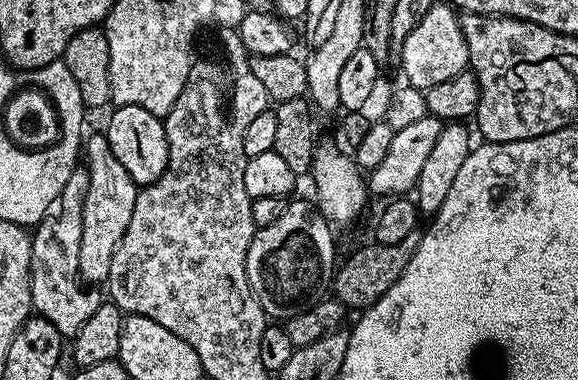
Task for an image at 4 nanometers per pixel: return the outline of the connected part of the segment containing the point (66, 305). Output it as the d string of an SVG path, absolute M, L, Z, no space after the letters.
M76 167L73 175L69 175L69 183L65 183L61 195L31 233L32 310L53 323L53 327L57 327L57 331L61 331L67 339L74 338L81 327L85 327L85 321L92 318L93 311L97 311L97 307L105 301L104 294L95 290L98 288L83 289L84 282L81 280L83 209L87 206L90 189L90 172L86 168Z

